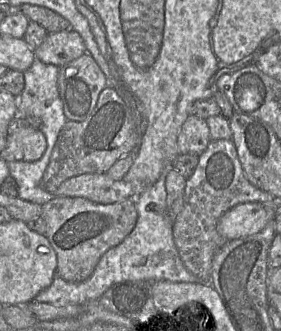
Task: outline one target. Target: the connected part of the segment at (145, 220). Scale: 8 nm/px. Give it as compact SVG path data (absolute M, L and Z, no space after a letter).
M163 171L159 179L150 186L140 188L135 197L135 205L138 213L136 225L132 232L117 246L107 250L100 258L93 273L82 282L67 282L55 273L52 284L41 291L33 301L38 303L48 303L54 306L66 306L74 304L84 304L101 297L111 286L126 281L170 281L183 283L205 283L199 282L198 278L191 274L183 265L177 248L173 241L174 217L169 213L168 199L165 186L167 171Z

